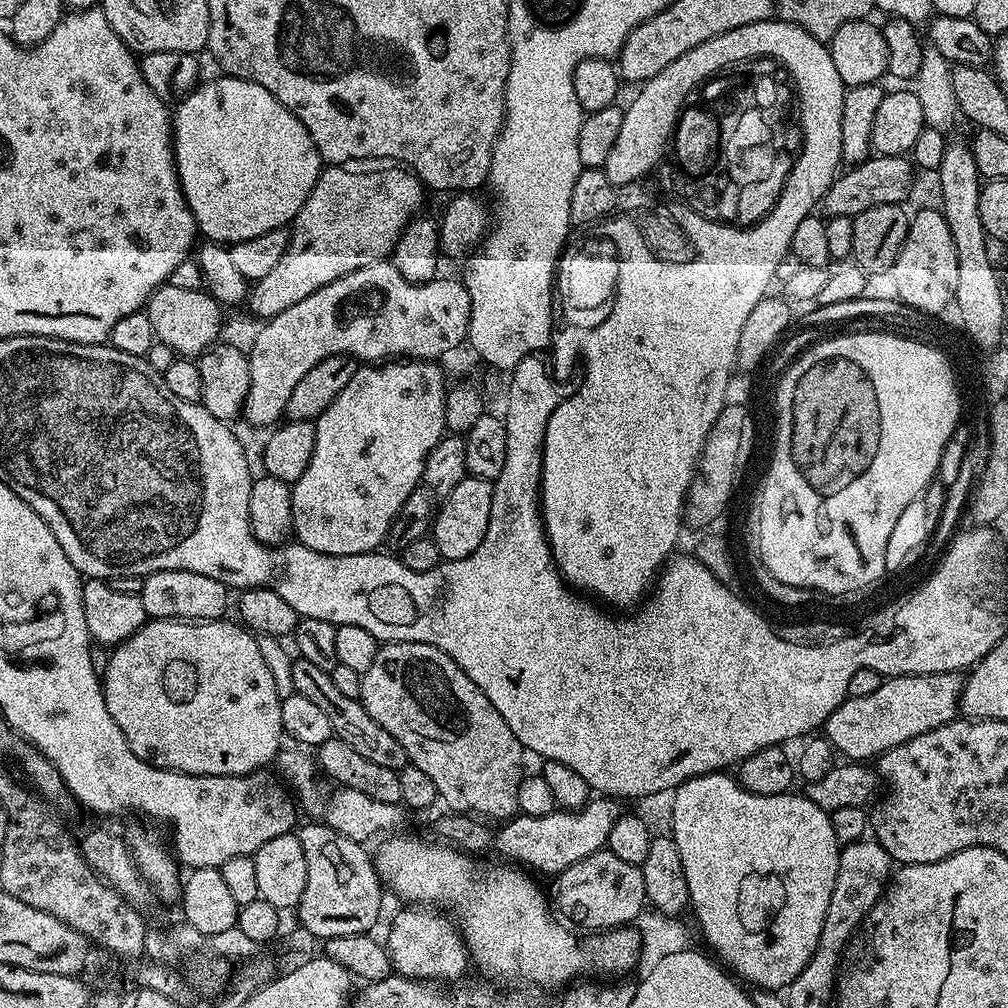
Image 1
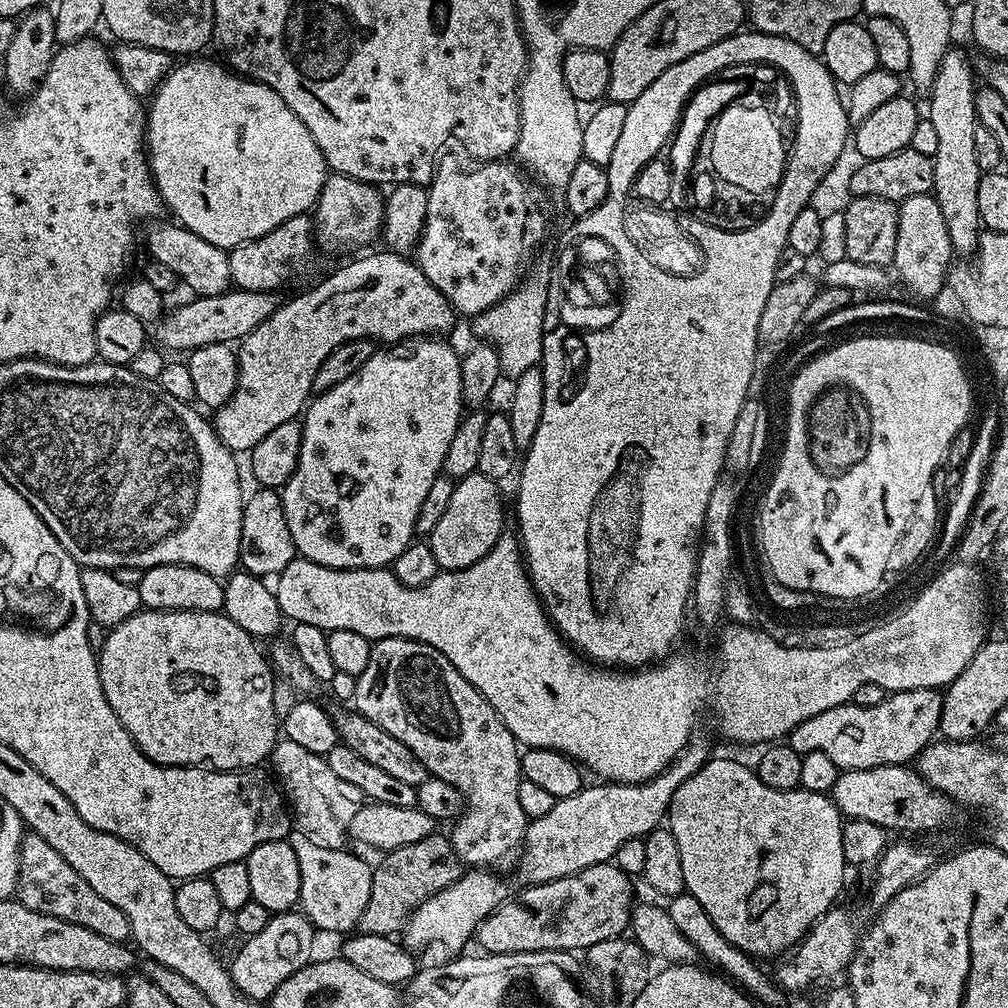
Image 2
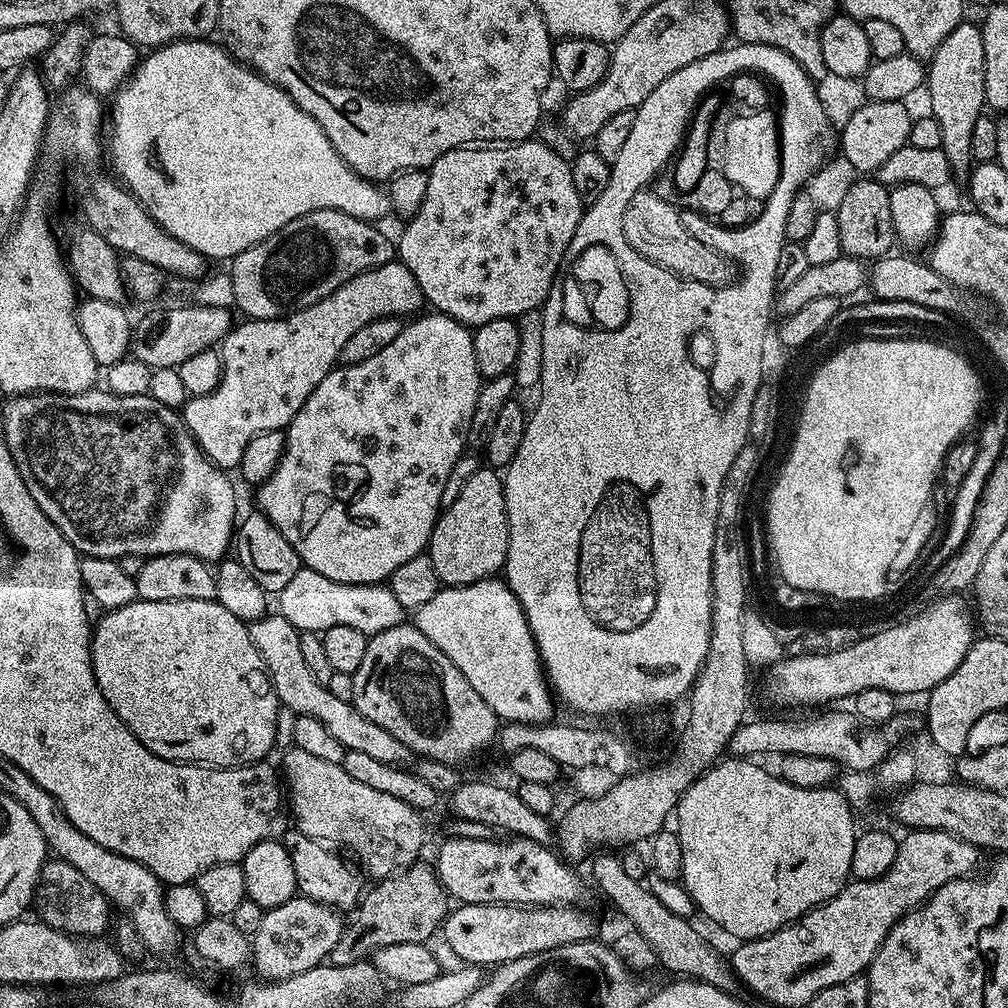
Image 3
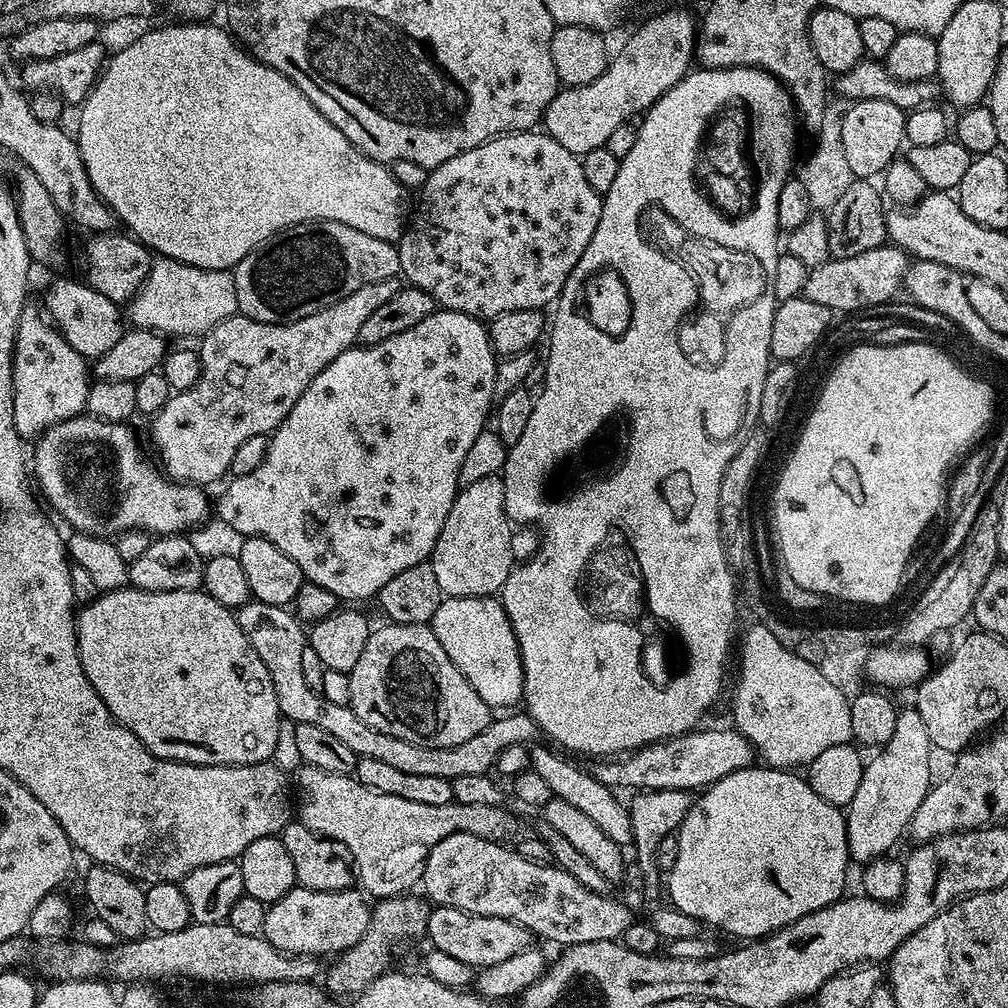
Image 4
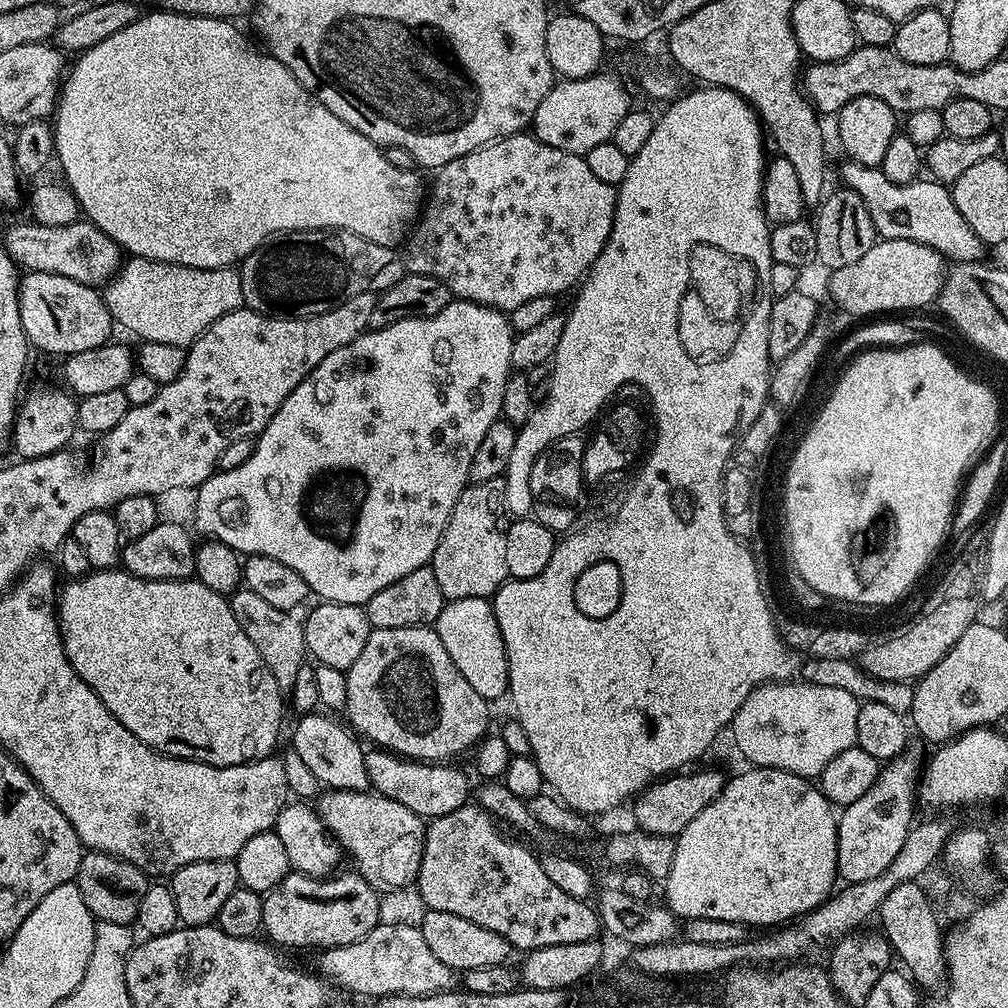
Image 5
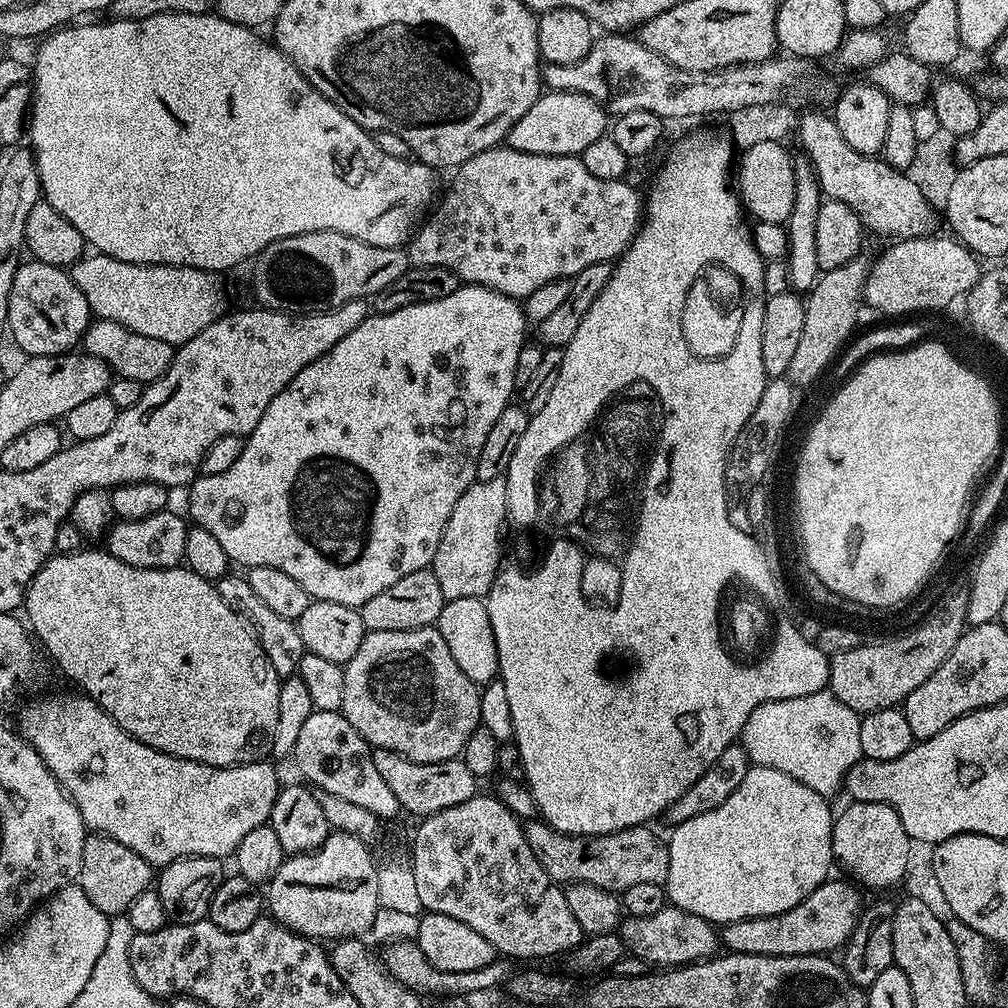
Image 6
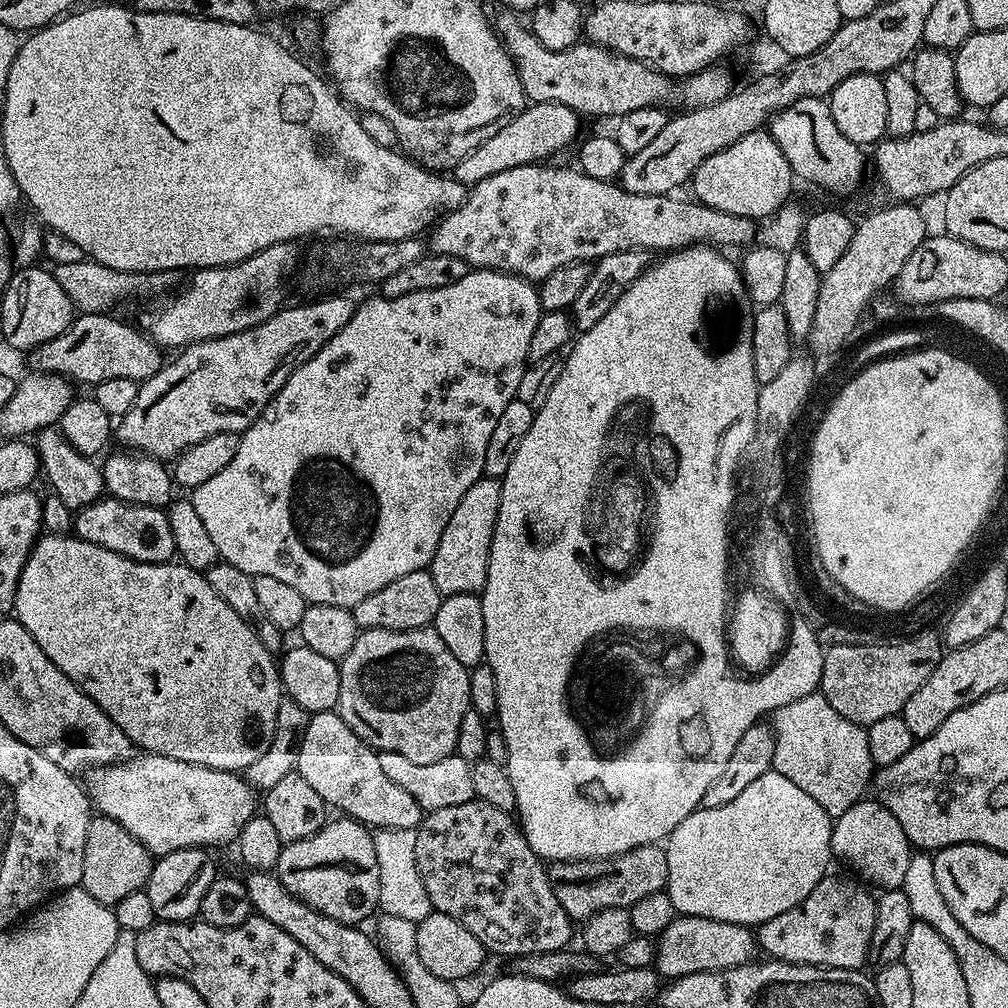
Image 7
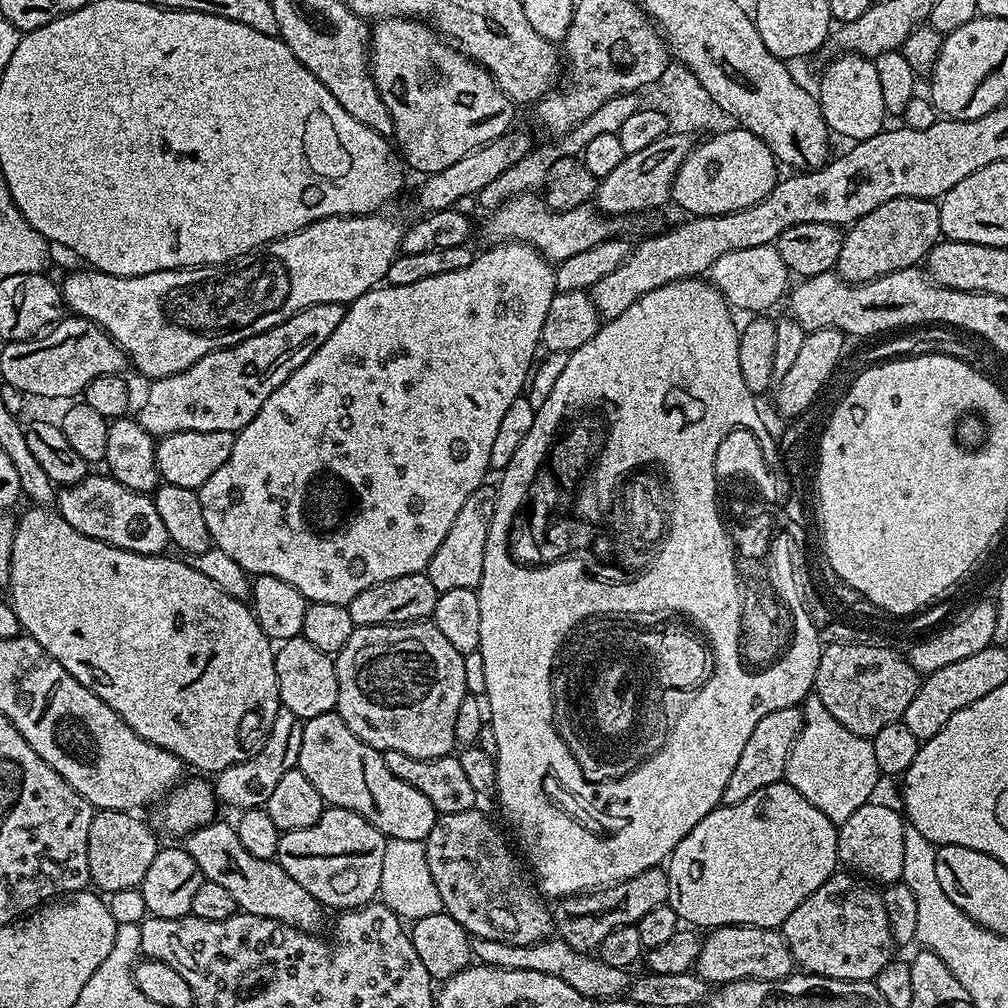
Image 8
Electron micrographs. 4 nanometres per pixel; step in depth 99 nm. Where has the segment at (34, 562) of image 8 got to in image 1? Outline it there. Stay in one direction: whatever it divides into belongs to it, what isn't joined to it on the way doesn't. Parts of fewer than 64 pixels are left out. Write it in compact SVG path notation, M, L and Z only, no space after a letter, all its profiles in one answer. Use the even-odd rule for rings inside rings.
M228 618L219 620L157 620L149 619L130 638L115 645L111 649L109 665L102 677L102 687L106 698L106 710L110 710L110 718L118 722L118 730L126 738L130 750L138 754L147 764L153 764L155 768L168 768L172 772L185 772L191 776L241 776L247 772L261 771L277 759L277 753L282 748L282 710L280 702L282 697L274 690L274 678L270 678L270 666L262 658L258 650L256 636L239 623L231 624Z

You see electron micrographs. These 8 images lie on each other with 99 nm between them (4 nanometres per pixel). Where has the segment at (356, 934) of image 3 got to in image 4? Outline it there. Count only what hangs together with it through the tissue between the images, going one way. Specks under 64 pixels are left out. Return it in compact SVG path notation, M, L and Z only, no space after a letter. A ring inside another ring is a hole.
M403 894L381 899L371 909L372 920L368 924L366 934L362 934L362 938L358 938L358 942L354 942L354 946L339 953L335 957L336 964L330 965L329 968L327 965L322 984L333 997L351 998L359 994L371 980L378 978L383 972L389 971L391 964L388 963L392 960L392 948L398 947L403 940L416 940L427 933L429 901L419 895L417 895L418 897L414 895Z

